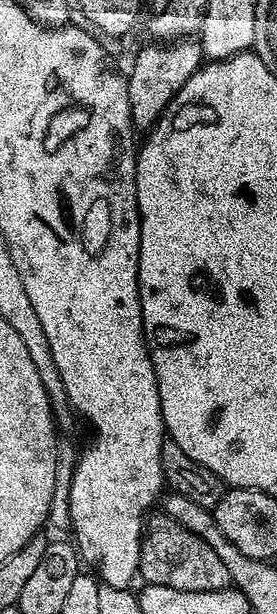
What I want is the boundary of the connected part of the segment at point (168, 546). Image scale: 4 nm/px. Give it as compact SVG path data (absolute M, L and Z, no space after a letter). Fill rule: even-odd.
M165 514L151 515L145 521L142 534L142 553L138 576L147 584L168 586L185 592L215 592L231 587L227 567L204 538L185 529L180 522Z

